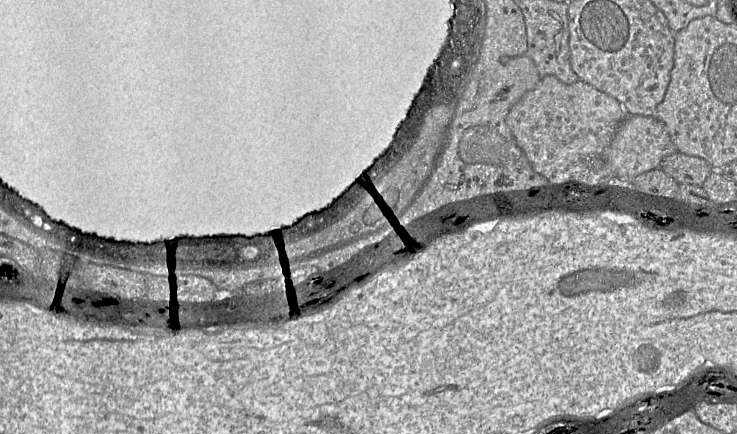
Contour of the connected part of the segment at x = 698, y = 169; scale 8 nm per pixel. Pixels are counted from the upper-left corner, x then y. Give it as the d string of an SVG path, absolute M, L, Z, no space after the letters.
M676 152L665 157L659 167L679 184L702 186L713 168L704 159Z

